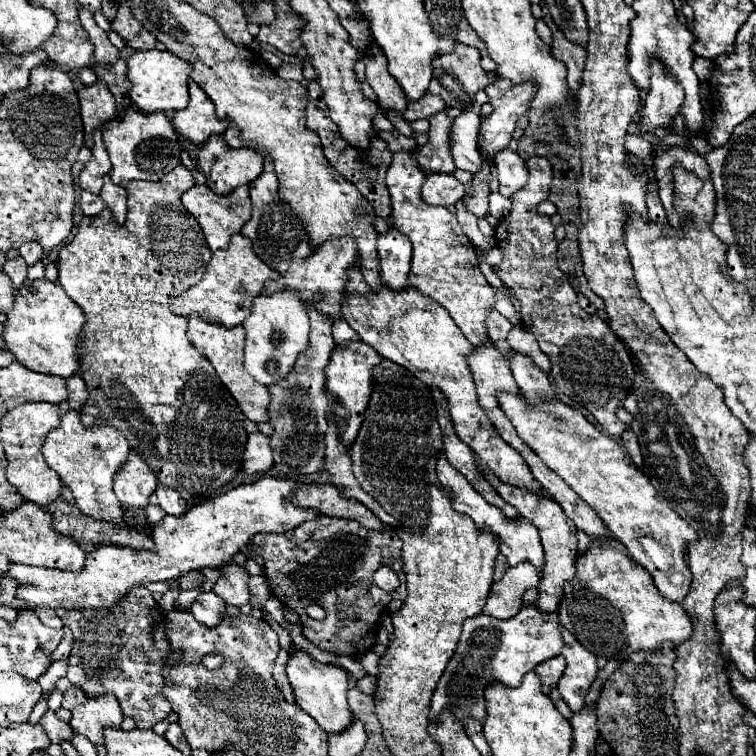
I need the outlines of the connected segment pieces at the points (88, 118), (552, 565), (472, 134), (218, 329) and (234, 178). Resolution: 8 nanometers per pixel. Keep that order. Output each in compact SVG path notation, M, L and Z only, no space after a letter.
M104 81L92 87L82 87L78 91L78 99L80 99L80 115L84 121L84 141L86 147L92 149L94 129L104 129L104 125L116 117L116 101Z
M486 471L484 477L492 483L492 487L500 493L500 497L514 505L520 515L530 521L538 533L540 533L540 539L542 539L542 547L544 547L544 571L542 571L542 579L540 579L540 599L538 599L538 609L542 615L548 615L548 613L558 613L558 605L562 601L562 595L564 595L564 583L574 579L576 577L576 555L578 555L578 539L576 539L576 527L574 523L570 523L570 519L566 519L562 507L554 501L554 499L548 499L546 495L538 495L538 493L530 493L530 491L522 491L522 489L516 489L512 485L506 485L502 483L494 473Z
M478 91L474 97L474 103L454 119L450 129L450 153L454 157L454 163L458 169L470 171L472 175L480 167L476 133L480 123L481 106L487 102L489 97L485 91Z
M188 317L190 319L190 327L188 327L188 339L190 343L196 347L196 351L200 351L216 369L218 377L222 379L222 383L226 385L226 389L230 391L230 395L236 399L236 403L240 405L242 413L254 421L254 423L262 423L262 421L270 421L270 415L268 415L268 405L270 405L270 395L268 395L268 389L260 383L254 381L254 377L250 377L246 371L244 371L244 365L242 365L242 351L244 351L244 329L242 325L236 325L232 329L226 329L222 325L216 325L216 323L206 323L198 317Z
M212 135L198 151L198 169L206 175L208 179L208 187L212 191L216 191L218 195L228 195L234 189L242 187L242 185L250 185L254 179L258 179L264 171L264 159L260 153L256 153L254 149L232 149L222 135Z

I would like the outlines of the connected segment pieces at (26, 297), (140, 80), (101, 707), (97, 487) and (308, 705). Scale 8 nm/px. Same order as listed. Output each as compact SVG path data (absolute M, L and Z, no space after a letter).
M48 279L26 281L26 287L16 291L14 307L6 313L4 341L6 349L28 369L58 377L72 377L80 371L78 341L82 341L82 329L86 325L84 311L64 293L58 283Z
M134 51L128 57L128 73L126 77L132 83L132 89L128 91L130 101L142 111L142 113L154 113L154 111L178 111L186 107L188 103L188 77L192 73L192 65L178 59L176 55L170 55L168 51Z
M112 695L88 699L84 705L72 709L72 731L90 739L94 745L104 745L104 729L118 729L124 721L120 703Z
M68 411L60 419L60 425L46 435L42 449L46 463L60 475L62 483L72 491L80 511L92 519L102 519L102 521L116 521L122 517L122 509L118 507L112 483L114 475L126 463L128 451L130 445L126 443L126 437L118 429L114 427L86 429L80 423L78 411Z
M292 645L290 659L288 659L288 665L286 665L286 675L288 675L290 685L294 689L296 703L310 717L314 717L314 721L320 725L322 731L326 731L328 735L334 735L334 733L346 731L346 727L352 725L354 713L350 711L348 699L346 699L346 693L348 693L348 673L342 667L318 663L314 659L310 659L308 653L304 653L304 651L300 651L300 649L296 649Z

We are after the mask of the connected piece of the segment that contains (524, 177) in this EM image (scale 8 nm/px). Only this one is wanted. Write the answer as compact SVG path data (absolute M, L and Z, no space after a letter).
M508 147L502 149L496 159L494 159L494 165L498 169L498 181L500 181L500 193L504 197L510 197L514 195L516 191L520 191L526 183L528 183L528 169L526 169L526 163L524 159L510 151Z

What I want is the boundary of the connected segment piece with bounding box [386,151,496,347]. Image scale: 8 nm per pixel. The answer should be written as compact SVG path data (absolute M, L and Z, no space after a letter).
M400 151L392 157L386 171L386 187L392 197L394 229L412 241L410 285L422 295L438 301L474 347L484 347L488 343L486 317L496 303L496 289L482 275L476 251L464 235L456 215L446 207L428 205L422 199L420 189L424 179L426 175L418 167L414 151Z

